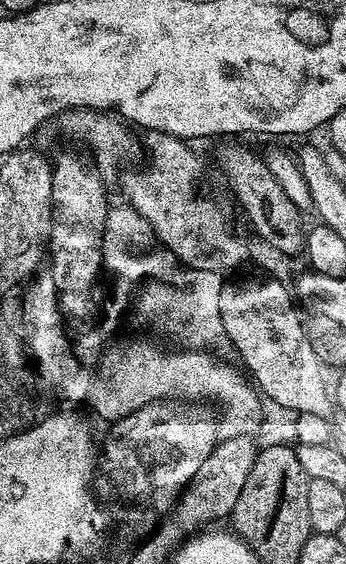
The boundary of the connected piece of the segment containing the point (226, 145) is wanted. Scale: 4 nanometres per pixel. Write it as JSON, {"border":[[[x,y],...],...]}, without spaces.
{"border":[[[228,138],[216,148],[216,164],[228,183],[234,199],[240,203],[242,211],[248,215],[252,228],[268,244],[273,244],[284,256],[300,256],[304,250],[306,224],[300,221],[302,212],[286,196],[275,176],[270,174],[265,161],[255,156],[250,149],[240,145],[235,139]]]}

